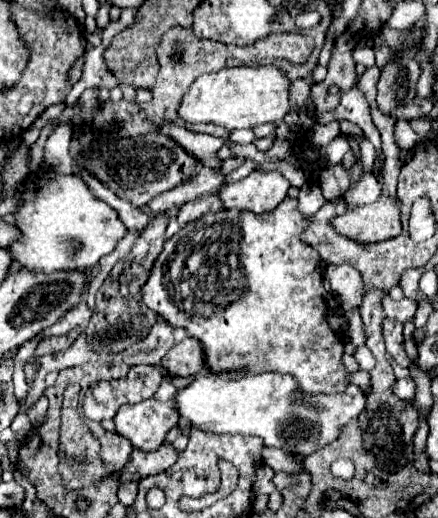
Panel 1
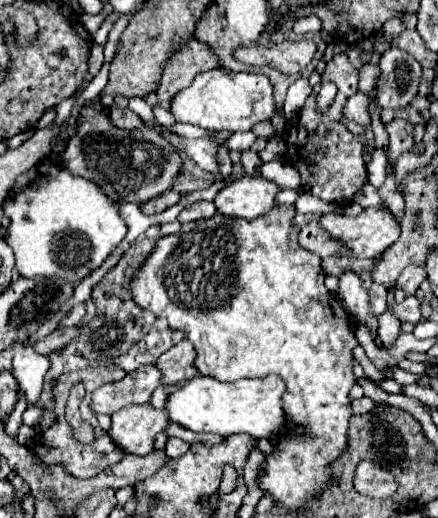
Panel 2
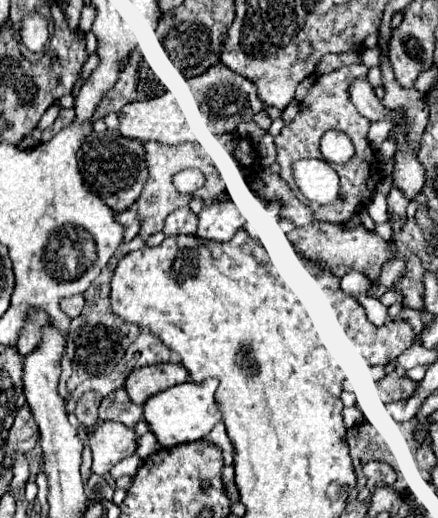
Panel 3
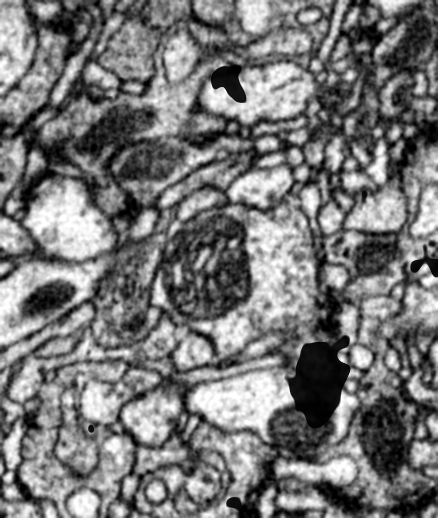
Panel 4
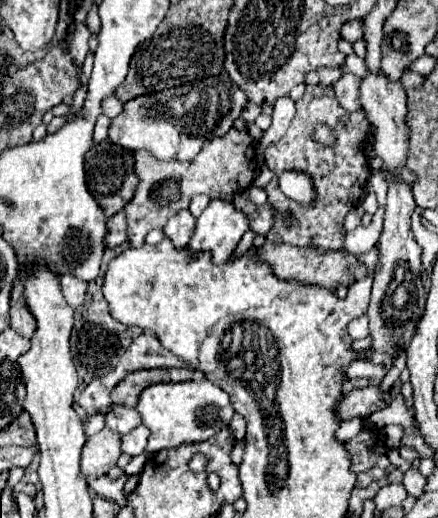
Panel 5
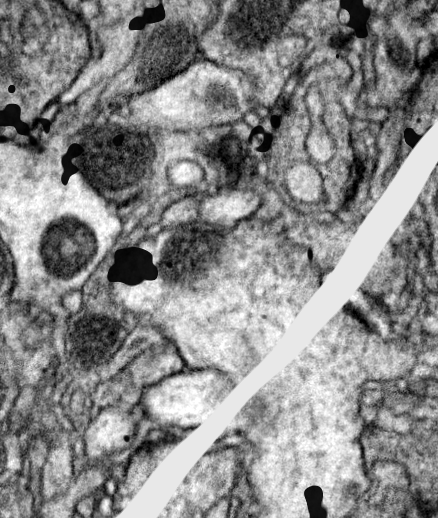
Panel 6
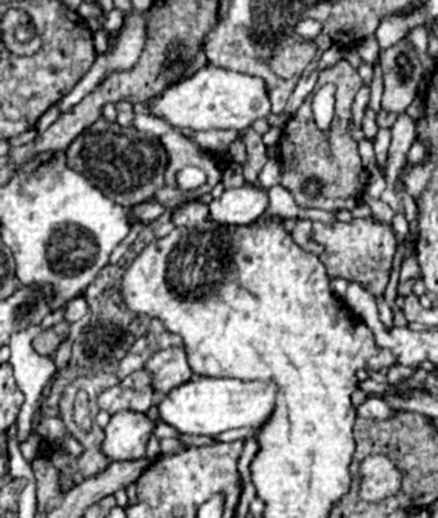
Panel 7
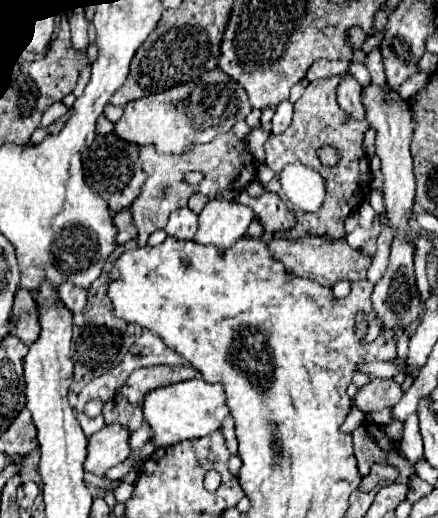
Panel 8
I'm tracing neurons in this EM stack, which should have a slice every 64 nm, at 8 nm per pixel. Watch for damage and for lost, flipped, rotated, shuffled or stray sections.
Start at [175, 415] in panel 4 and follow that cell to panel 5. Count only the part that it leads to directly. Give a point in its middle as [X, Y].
[100, 454]

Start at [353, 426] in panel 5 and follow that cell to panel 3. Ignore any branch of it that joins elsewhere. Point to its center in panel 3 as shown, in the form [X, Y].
[352, 416]

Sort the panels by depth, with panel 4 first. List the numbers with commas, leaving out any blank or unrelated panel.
4, 1, 2, 7, 6, 3, 8, 5

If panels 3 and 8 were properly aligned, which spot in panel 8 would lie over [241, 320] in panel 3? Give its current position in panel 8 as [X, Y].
[247, 316]

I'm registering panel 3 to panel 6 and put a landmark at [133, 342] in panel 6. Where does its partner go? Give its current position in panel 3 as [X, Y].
[137, 350]

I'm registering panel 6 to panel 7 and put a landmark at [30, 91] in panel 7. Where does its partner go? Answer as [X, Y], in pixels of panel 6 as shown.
[29, 90]

